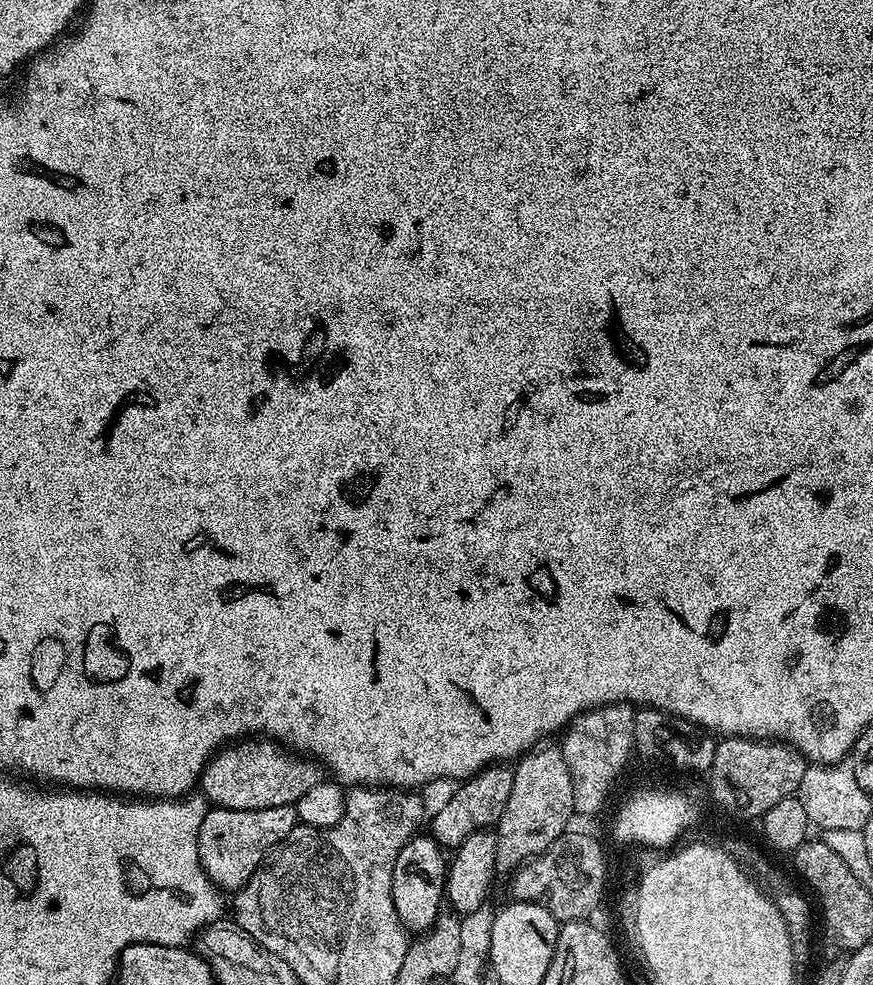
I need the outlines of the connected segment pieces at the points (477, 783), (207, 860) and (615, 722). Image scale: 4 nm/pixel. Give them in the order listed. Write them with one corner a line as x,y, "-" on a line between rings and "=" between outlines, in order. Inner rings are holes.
504,764
489,765
468,781
463,781
450,798
450,802
440,807
432,820
430,834
444,848
455,848
471,833
484,827
493,827
500,820
506,808
507,799
513,785
512,768
=
293,805
274,806
266,810
230,810
229,808
209,807
206,818
202,818
202,826
198,830
198,858
206,870
212,883
221,890
239,890
254,874
254,870
264,861
265,856
276,847
280,841
290,834
290,830
298,823
296,809
=
604,704
601,708
590,708
581,716
575,716
563,733
565,736
562,751
566,758
566,766
570,766
570,782
574,782
574,809
577,813
596,812
607,802
608,795
611,794
612,787
616,784
616,779
623,774
628,759
634,756
636,747
635,717
636,713
629,705

